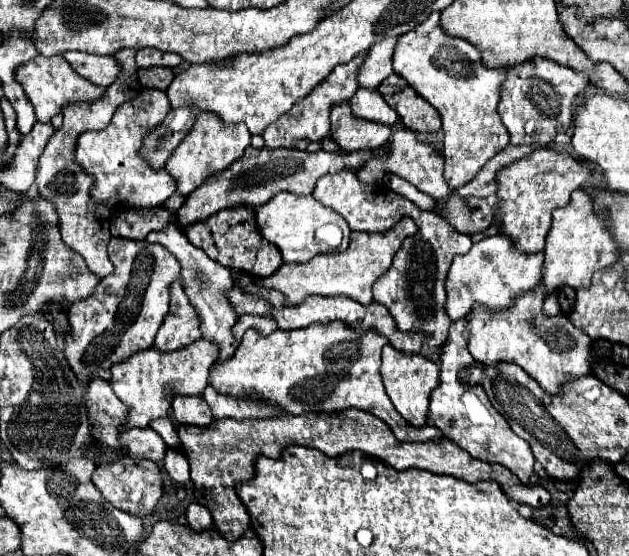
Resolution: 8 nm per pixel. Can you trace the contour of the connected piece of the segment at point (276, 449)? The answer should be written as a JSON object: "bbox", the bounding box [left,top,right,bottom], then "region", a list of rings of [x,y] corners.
{"bbox":[178,408,550,540],"region":[[[346,408],[334,414],[278,414],[272,418],[252,418],[252,420],[214,420],[208,426],[178,426],[180,438],[180,452],[190,462],[190,480],[196,490],[196,502],[206,506],[212,512],[214,524],[218,530],[228,538],[236,540],[248,530],[250,516],[240,502],[234,484],[246,482],[246,478],[254,476],[254,460],[258,456],[278,458],[286,446],[300,444],[316,448],[328,456],[340,456],[350,450],[360,450],[368,456],[376,456],[382,462],[390,464],[394,470],[408,470],[420,468],[434,474],[448,474],[466,482],[480,482],[480,480],[494,480],[500,488],[508,494],[508,498],[516,502],[526,502],[530,506],[540,506],[550,502],[550,494],[542,486],[524,486],[514,474],[500,464],[488,464],[482,460],[472,458],[446,438],[442,442],[422,442],[422,444],[408,444],[394,438],[390,428],[370,412],[358,408]]]}

